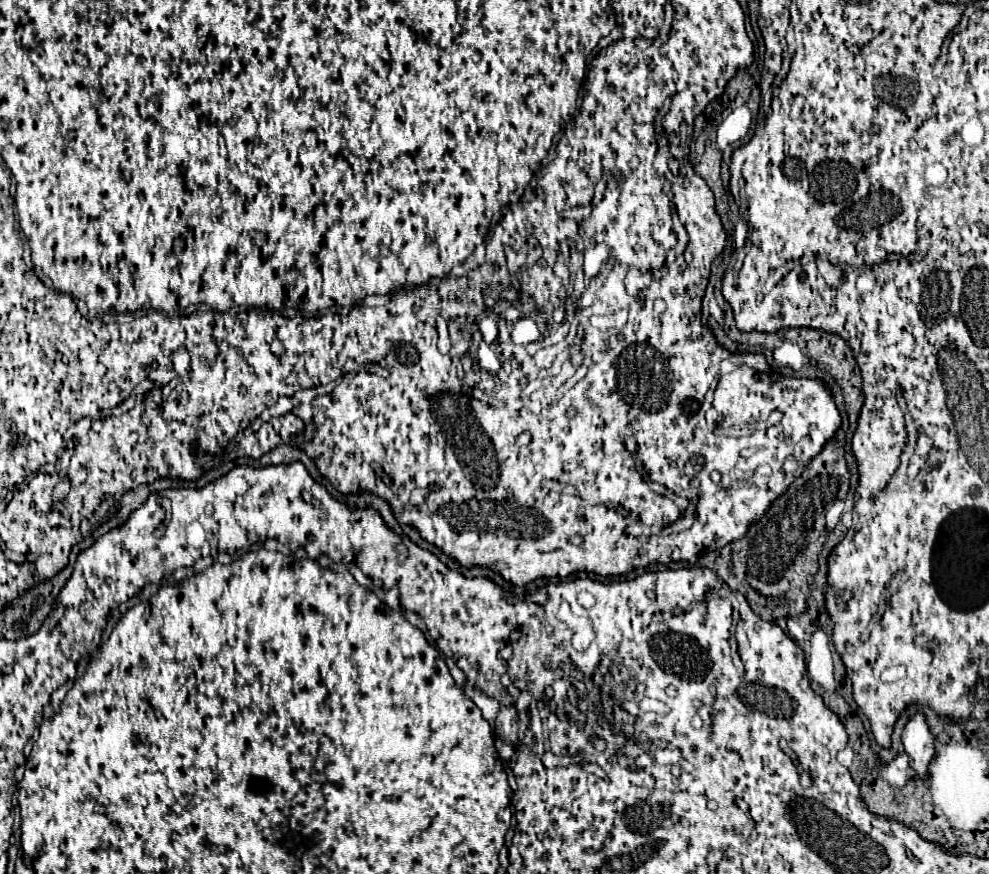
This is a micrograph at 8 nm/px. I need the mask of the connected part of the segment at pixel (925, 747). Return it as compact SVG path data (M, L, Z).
M916 712L910 716L902 730L902 744L910 758L910 768L916 774L926 774L928 762L934 756L934 736L926 722L926 716Z

